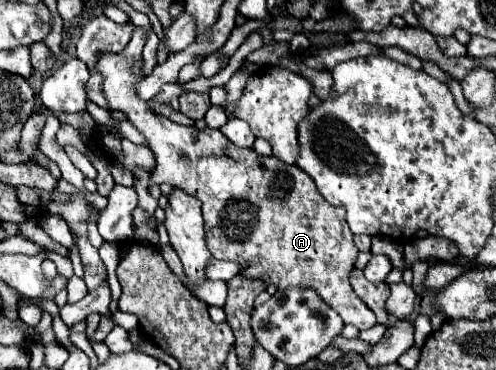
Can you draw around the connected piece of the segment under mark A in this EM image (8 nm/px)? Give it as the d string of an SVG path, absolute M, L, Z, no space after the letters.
M138 27L138 29L134 31L134 37L130 39L130 43L122 49L122 53L100 53L100 55L98 55L98 59L96 59L96 63L94 63L94 73L102 75L102 79L104 79L104 81L102 81L102 93L104 93L106 101L108 101L108 109L110 109L110 111L120 111L120 113L124 113L126 119L146 137L148 147L156 153L156 163L158 163L158 165L156 165L156 171L150 175L150 179L152 179L156 185L170 183L172 187L184 189L186 193L192 193L196 199L202 201L202 215L204 215L204 223L206 223L206 239L208 239L208 247L210 247L210 251L212 251L212 255L214 255L216 259L226 259L226 261L242 263L242 267L244 267L244 273L242 273L242 275L244 275L244 277L262 279L266 285L272 283L272 285L276 285L276 287L280 287L280 289L286 289L286 287L290 287L290 285L314 287L314 289L318 291L318 295L344 319L346 325L354 325L354 327L360 329L360 331L362 331L362 329L370 329L370 327L376 323L376 315L358 299L358 295L352 291L352 287L350 287L350 283L348 283L348 273L352 271L354 261L356 261L356 257L358 257L358 247L354 245L354 233L352 233L350 227L346 225L346 211L344 211L342 207L332 207L330 203L326 203L324 197L318 193L314 181L310 181L310 175L308 175L308 173L302 173L302 169L298 169L296 165L286 165L286 163L282 163L282 161L280 161L278 157L274 157L274 155L262 157L262 155L258 155L254 149L238 149L238 147L236 147L232 141L228 141L218 129L210 129L210 127L196 129L194 125L186 127L186 125L180 125L180 123L170 121L170 119L164 117L164 115L154 113L154 111L150 109L148 101L140 99L138 93L136 93L136 85L138 85L140 81L146 79L146 75L144 75L144 71L142 71L142 47L144 47L144 43L146 43L146 31L144 31L142 27Z

